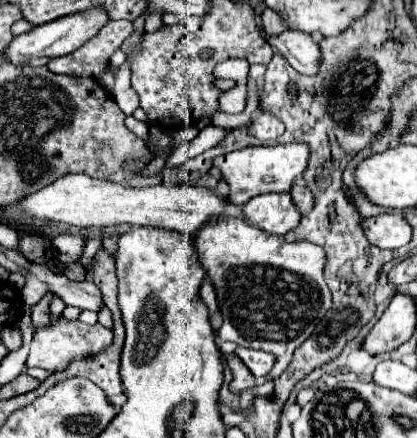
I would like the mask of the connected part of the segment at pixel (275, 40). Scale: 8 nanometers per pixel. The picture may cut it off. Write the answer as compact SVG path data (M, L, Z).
M285 30L281 34L269 36L267 42L271 48L275 48L297 72L301 74L315 74L317 72L317 62L321 58L317 42L313 42L313 36L295 32L295 30Z

